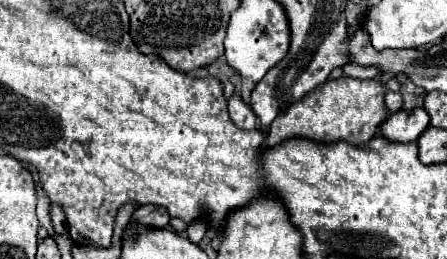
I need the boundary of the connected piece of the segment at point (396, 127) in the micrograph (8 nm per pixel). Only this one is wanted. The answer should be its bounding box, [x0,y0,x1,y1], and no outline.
[380,107,430,143]

